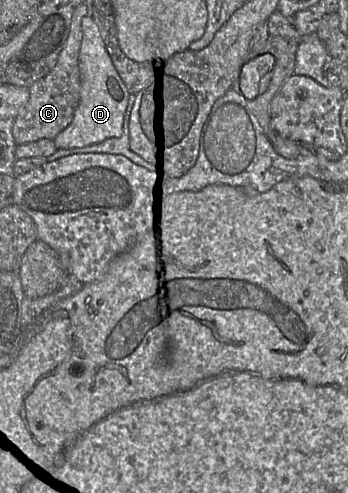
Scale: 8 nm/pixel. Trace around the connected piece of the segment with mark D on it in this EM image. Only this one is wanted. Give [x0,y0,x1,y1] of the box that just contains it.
[54,16,130,149]

